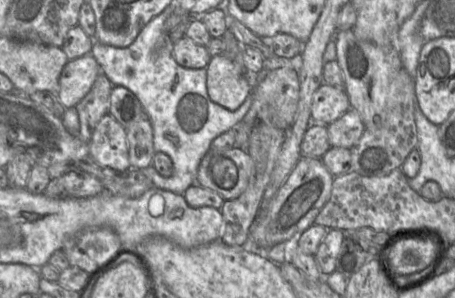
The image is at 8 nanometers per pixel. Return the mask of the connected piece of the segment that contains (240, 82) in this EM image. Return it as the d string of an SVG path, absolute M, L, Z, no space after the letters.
M224 54L212 56L206 70L209 98L229 111L237 110L251 93L245 72Z

